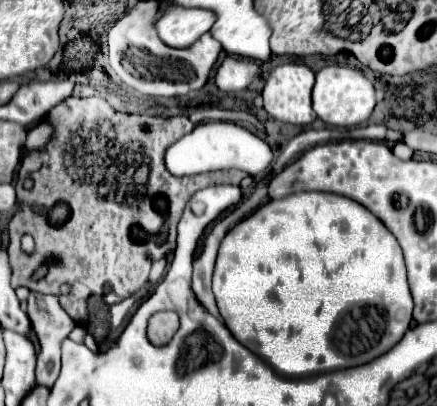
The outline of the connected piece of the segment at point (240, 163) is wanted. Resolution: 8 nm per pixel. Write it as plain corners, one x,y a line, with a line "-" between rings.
205,122
197,124
193,132
185,134
165,150
165,168
173,176
195,176
213,170
237,168
251,176
263,172
273,160
271,148
255,134
233,122

